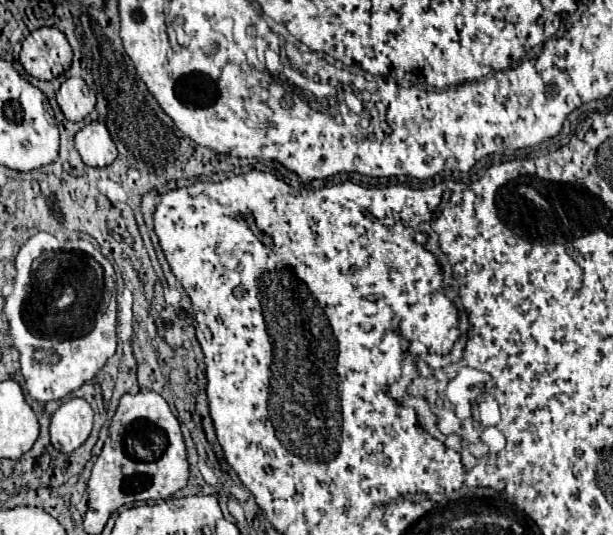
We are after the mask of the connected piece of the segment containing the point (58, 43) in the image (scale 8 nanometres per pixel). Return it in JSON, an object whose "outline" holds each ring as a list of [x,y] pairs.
{"outline":[[[41,27],[25,37],[19,61],[31,77],[51,81],[53,65],[61,65],[63,69],[71,67],[71,47],[59,29]]]}

